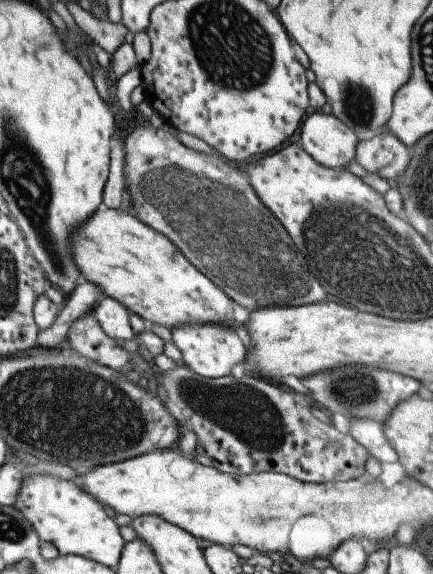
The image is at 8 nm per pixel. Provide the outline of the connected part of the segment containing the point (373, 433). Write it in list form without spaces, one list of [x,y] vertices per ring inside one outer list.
[[[349,418],[347,434],[379,463],[397,462],[397,454],[383,436],[378,422],[367,418]]]

